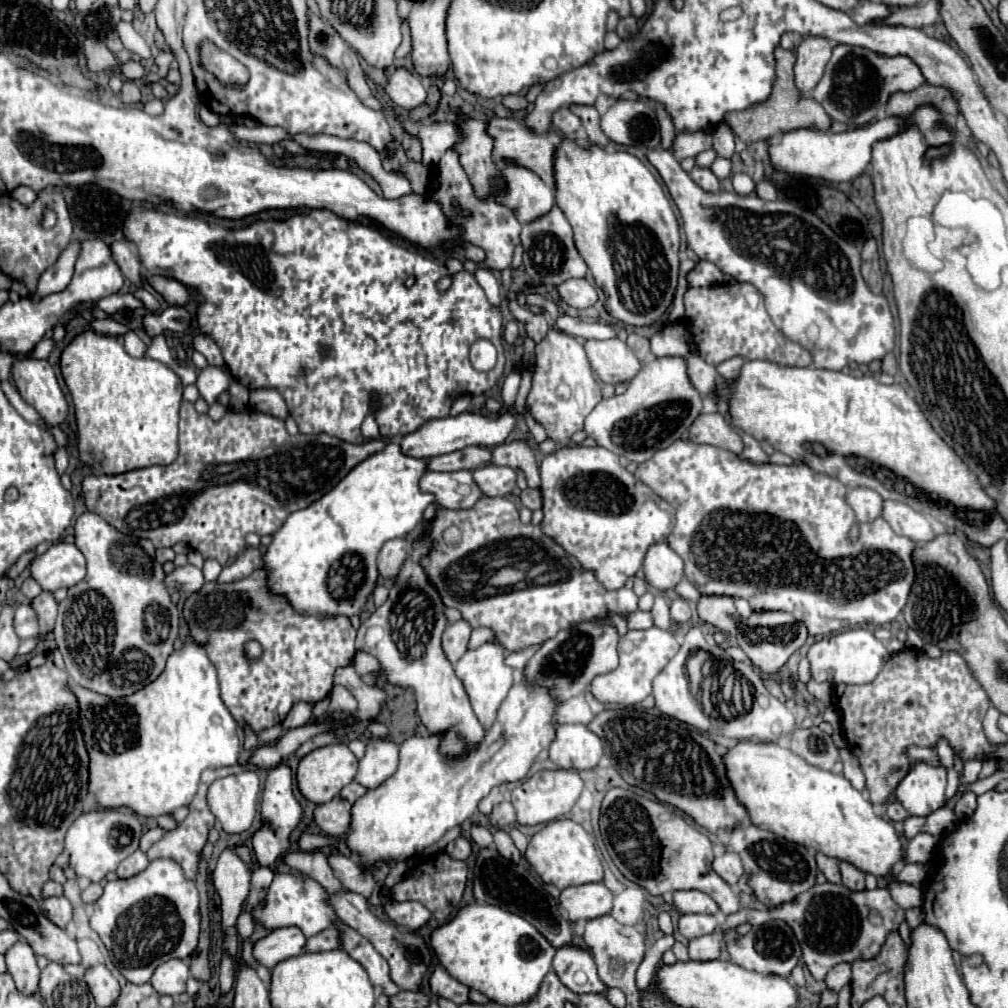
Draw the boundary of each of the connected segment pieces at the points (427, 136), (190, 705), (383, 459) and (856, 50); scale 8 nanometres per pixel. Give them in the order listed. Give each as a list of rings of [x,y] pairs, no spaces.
[[[399,114],[397,120],[403,132],[421,140],[423,164],[427,166],[435,166],[447,148],[461,142],[461,128],[457,122],[413,122]]]
[[[191,638],[183,644],[181,650],[173,652],[167,660],[167,668],[163,670],[163,674],[147,684],[145,688],[137,690],[135,694],[131,696],[123,696],[123,698],[109,698],[109,696],[101,696],[93,690],[87,690],[87,688],[81,688],[79,684],[75,682],[69,682],[69,688],[71,692],[77,696],[77,702],[79,702],[79,720],[81,720],[81,732],[85,736],[85,748],[89,752],[89,792],[95,796],[97,804],[101,808],[131,808],[137,816],[145,816],[145,818],[157,818],[161,814],[171,814],[173,810],[181,808],[181,806],[187,806],[195,792],[197,792],[197,786],[199,786],[199,776],[203,770],[207,768],[223,768],[223,766],[233,766],[239,762],[239,750],[241,750],[241,744],[239,744],[239,738],[237,738],[237,722],[233,720],[231,712],[225,708],[221,696],[219,696],[219,684],[217,684],[217,672],[215,672],[215,666],[211,664],[211,660],[207,658],[203,646],[195,644]]]
[[[389,442],[383,452],[377,452],[357,464],[339,484],[309,508],[291,512],[285,524],[273,534],[271,544],[263,554],[267,584],[271,592],[281,592],[301,612],[301,616],[359,616],[371,592],[377,586],[379,572],[375,556],[379,548],[393,538],[407,536],[423,518],[423,510],[433,502],[431,494],[419,490],[419,478],[427,472],[427,460],[405,456],[399,444]]]
[[[837,44],[833,48],[833,56],[825,68],[825,76],[813,90],[813,100],[817,100],[831,120],[863,126],[873,120],[885,118],[885,104],[893,92],[911,92],[925,84],[921,70],[909,56],[881,56],[877,52],[869,52],[867,48]]]

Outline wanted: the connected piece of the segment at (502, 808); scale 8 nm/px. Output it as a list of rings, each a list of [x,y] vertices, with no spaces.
[[[501,802],[501,804],[497,804],[495,808],[493,808],[493,812],[491,812],[491,824],[495,826],[495,828],[511,828],[517,820],[515,820],[515,808],[513,808],[513,804],[511,802]]]

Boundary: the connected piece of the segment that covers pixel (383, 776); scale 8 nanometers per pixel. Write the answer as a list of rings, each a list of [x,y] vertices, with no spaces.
[[[371,738],[367,742],[365,756],[359,760],[355,782],[359,782],[365,788],[377,788],[397,770],[397,764],[399,764],[399,746],[391,740]]]

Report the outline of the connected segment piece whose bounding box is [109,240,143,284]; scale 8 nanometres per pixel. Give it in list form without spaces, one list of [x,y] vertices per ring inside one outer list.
[[[119,240],[119,242],[109,244],[109,248],[111,248],[111,258],[117,262],[123,276],[129,278],[133,284],[141,284],[143,268],[141,268],[139,256],[133,250],[133,246],[129,242],[125,242],[125,240]]]

